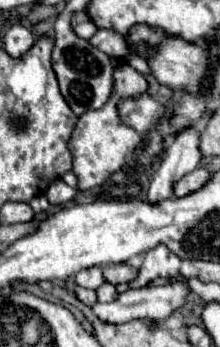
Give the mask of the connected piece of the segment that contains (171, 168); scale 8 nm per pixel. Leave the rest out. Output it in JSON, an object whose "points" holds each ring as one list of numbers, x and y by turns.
{"points":[[186,127,186,131,180,131,172,143,166,147,164,159,154,173,154,179,148,189,148,201,156,203,160,199,170,199,174,183,194,171,202,159,200,153,200,133,196,127]]}

